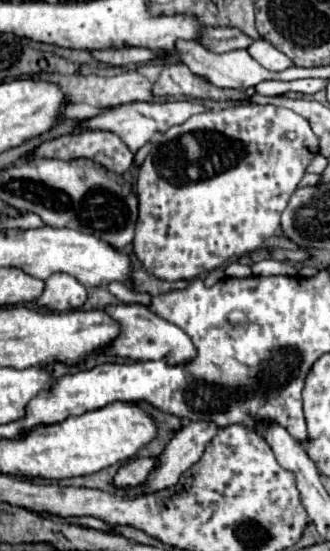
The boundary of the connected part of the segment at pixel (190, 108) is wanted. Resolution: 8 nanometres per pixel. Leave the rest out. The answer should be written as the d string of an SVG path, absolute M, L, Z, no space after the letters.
M173 101L173 103L125 103L119 107L107 107L99 115L89 117L81 123L83 129L101 129L111 131L131 147L131 153L141 149L155 133L165 133L173 125L185 123L191 115L203 113L205 107L201 103L189 103L189 101Z

